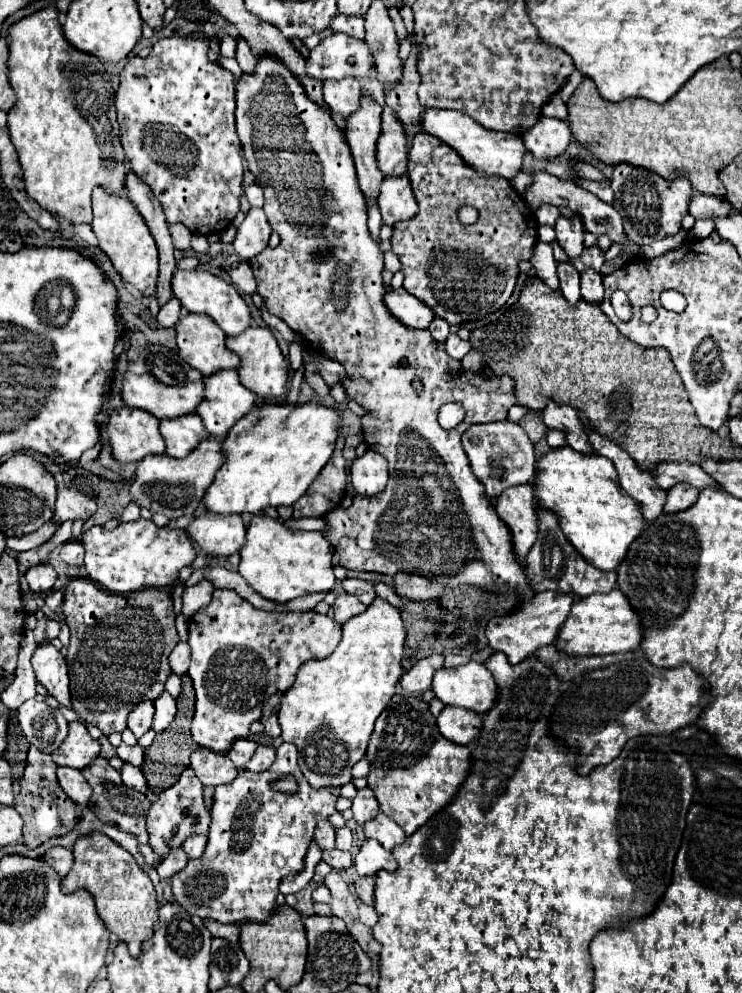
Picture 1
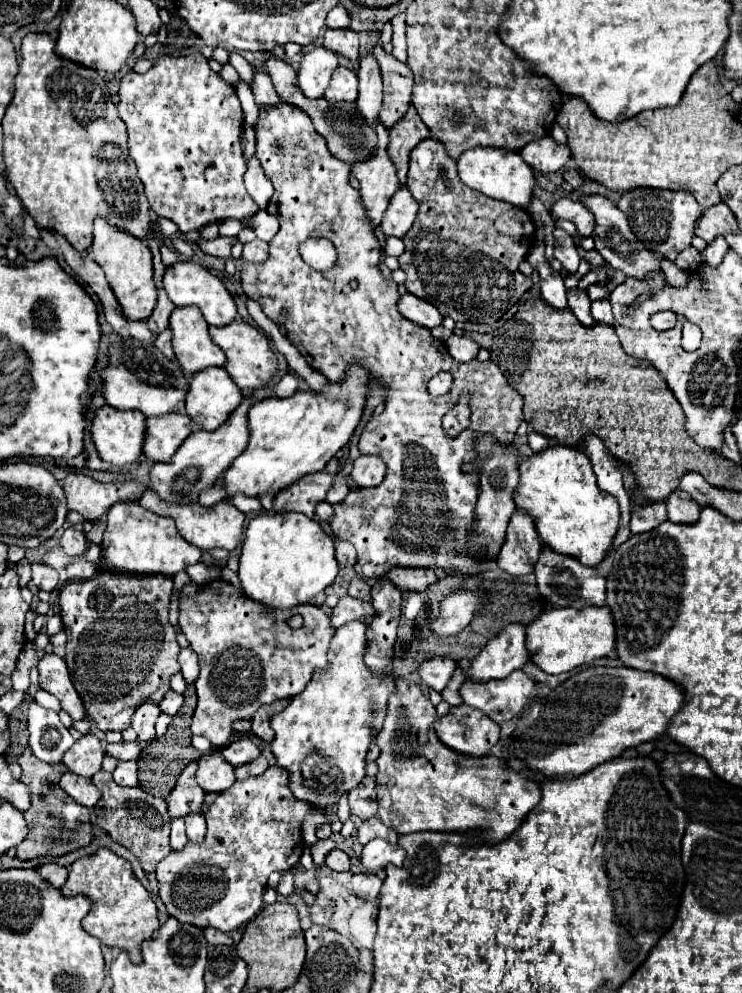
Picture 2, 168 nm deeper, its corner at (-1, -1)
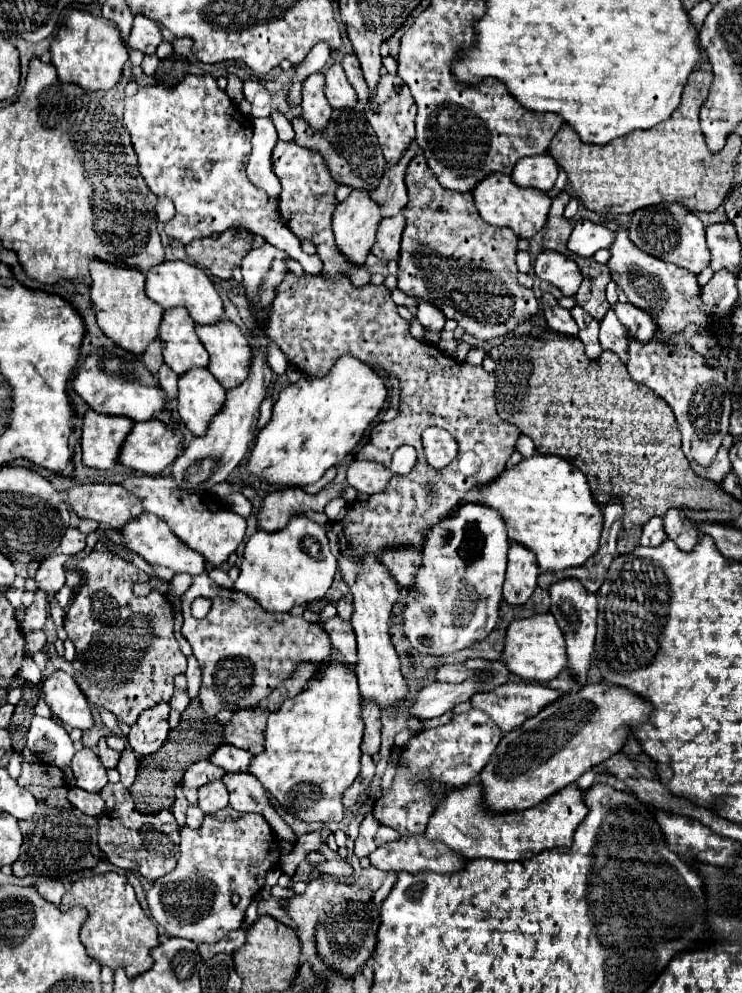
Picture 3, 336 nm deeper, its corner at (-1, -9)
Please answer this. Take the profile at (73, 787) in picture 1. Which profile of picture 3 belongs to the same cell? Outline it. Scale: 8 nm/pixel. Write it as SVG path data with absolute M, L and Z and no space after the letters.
M74 787L68 791L68 799L74 807L78 807L82 813L86 813L90 817L100 817L104 811L104 801L98 793L88 793L88 791Z

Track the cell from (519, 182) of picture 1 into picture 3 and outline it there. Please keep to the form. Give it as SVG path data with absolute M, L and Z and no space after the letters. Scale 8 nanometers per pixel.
M618 303L614 307L614 313L622 321L622 325L630 333L630 337L634 337L636 341L642 341L642 345L646 345L646 341L650 341L654 337L656 323L646 311L636 309L634 305L628 305L628 303Z

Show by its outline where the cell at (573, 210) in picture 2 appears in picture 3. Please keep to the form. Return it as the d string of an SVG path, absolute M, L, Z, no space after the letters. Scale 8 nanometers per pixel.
M578 221L568 241L568 249L582 257L592 257L600 249L608 249L614 243L616 233L606 229L604 225L592 221Z

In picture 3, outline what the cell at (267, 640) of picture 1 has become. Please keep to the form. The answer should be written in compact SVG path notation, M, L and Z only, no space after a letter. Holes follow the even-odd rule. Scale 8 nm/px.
M206 573L192 579L182 601L182 635L192 645L194 657L202 667L200 701L210 717L220 711L234 713L260 703L278 683L288 679L300 663L312 661L320 665L330 655L330 637L320 625L292 617L290 613L264 611L252 597L218 587ZM196 597L212 599L212 609L204 619L194 619L190 613Z

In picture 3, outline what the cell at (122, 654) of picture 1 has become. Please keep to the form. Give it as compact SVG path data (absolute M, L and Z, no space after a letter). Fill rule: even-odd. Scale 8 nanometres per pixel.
M96 541L92 553L84 559L68 557L64 567L82 575L82 583L64 617L64 629L76 647L74 679L90 703L104 705L120 723L134 725L144 709L170 701L174 675L186 671L186 657L174 637L170 599L158 589L152 589L148 597L134 597L132 585L150 581L150 575L112 553L104 541ZM108 649L116 653L116 661L104 659Z

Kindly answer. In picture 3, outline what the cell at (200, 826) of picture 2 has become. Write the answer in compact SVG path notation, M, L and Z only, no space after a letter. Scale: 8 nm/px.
M190 805L186 811L186 827L198 829L202 825L202 819L204 819L204 813L196 805Z

